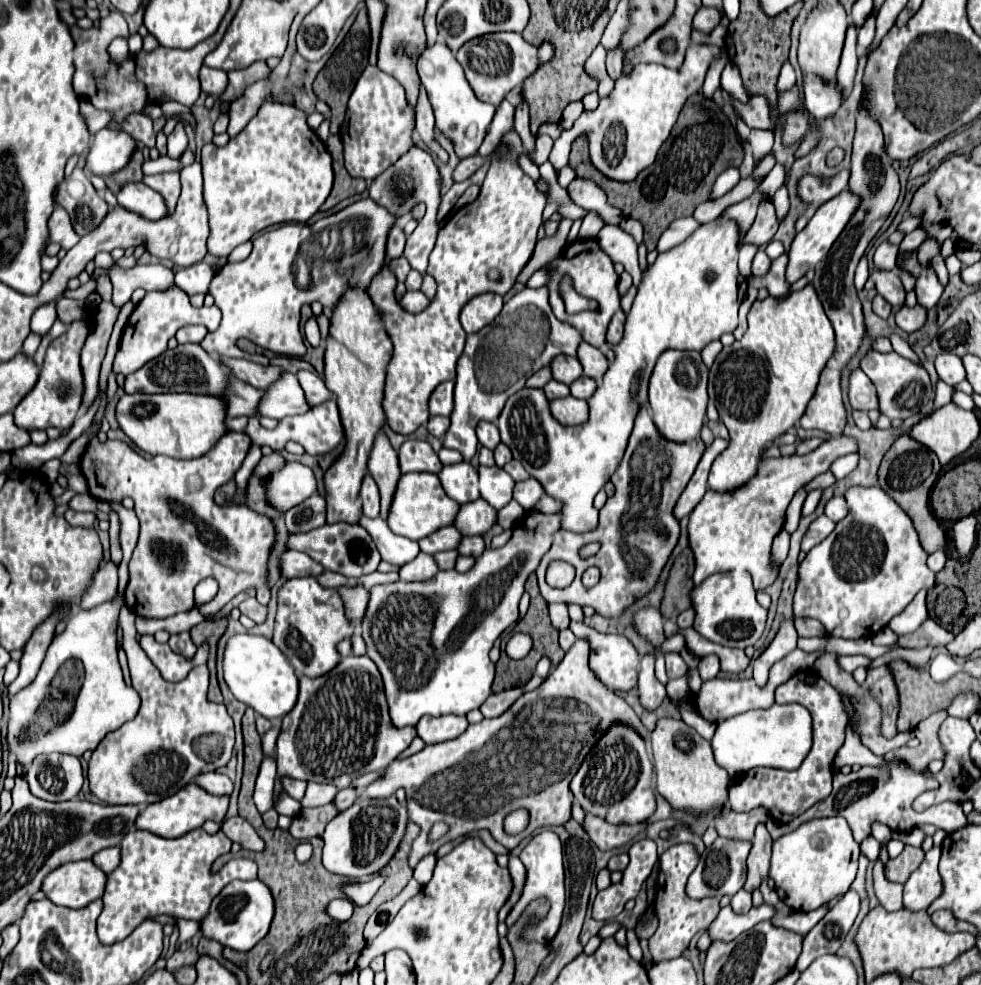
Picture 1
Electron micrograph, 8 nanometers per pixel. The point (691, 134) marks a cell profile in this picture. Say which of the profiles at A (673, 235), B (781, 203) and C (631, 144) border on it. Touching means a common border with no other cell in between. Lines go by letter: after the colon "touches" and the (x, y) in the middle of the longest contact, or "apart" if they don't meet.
A: touches (668, 225)
B: apart
C: touches (642, 169)

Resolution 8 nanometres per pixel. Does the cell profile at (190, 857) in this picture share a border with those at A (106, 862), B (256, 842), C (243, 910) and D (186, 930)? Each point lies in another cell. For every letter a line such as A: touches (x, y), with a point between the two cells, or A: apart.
A: touches (120, 860)
B: touches (227, 836)
C: touches (222, 889)
D: touches (186, 919)

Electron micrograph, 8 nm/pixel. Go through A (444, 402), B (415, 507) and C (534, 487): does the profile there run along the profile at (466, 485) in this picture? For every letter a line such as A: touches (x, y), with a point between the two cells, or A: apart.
A: apart
B: touches (445, 491)
C: apart

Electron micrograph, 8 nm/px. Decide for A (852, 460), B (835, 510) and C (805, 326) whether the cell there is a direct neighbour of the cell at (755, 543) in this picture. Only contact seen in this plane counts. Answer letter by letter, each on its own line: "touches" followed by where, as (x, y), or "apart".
A: touches (841, 456)
B: apart
C: touches (738, 486)

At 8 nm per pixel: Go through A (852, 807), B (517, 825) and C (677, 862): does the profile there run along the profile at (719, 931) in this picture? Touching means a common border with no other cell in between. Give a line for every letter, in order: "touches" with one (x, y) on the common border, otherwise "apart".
A: apart
B: apart
C: touches (713, 920)

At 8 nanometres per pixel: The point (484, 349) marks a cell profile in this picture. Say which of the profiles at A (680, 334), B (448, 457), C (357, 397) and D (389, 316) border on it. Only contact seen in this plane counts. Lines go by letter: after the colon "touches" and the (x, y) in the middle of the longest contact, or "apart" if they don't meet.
A: touches (506, 401)
B: touches (456, 450)
C: apart
D: touches (459, 357)

